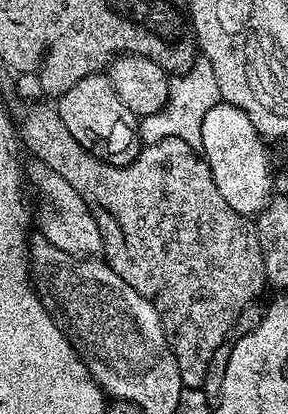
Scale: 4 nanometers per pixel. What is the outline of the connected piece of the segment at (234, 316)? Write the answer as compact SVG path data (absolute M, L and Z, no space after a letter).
M51 103L32 104L21 114L20 120L18 116L18 136L23 147L25 144L33 152L34 155L32 156L37 161L44 163L50 170L57 171L62 178L66 178L66 181L70 182L71 186L74 186L75 190L78 190L78 194L85 200L86 206L90 208L94 218L97 220L98 230L101 231L101 238L104 243L102 252L106 257L106 262L123 280L130 282L130 286L134 286L134 290L138 290L138 294L142 294L149 302L156 305L156 309L160 312L160 321L164 327L168 344L172 347L174 358L178 362L178 374L182 378L184 386L186 388L203 389L214 352L229 339L227 336L231 334L232 327L239 322L240 315L247 310L248 303L263 288L266 288L262 246L256 233L255 223L245 213L235 212L226 202L226 198L222 198L222 194L218 194L218 186L214 186L212 171L204 160L203 155L195 147L183 141L182 138L166 137L162 138L160 142L145 144L141 147L140 153L134 158L134 162L130 162L126 166L108 164L94 154L87 152L75 140L74 134L70 134L70 130L66 130L66 122L62 122L62 118L57 114L55 107Z

